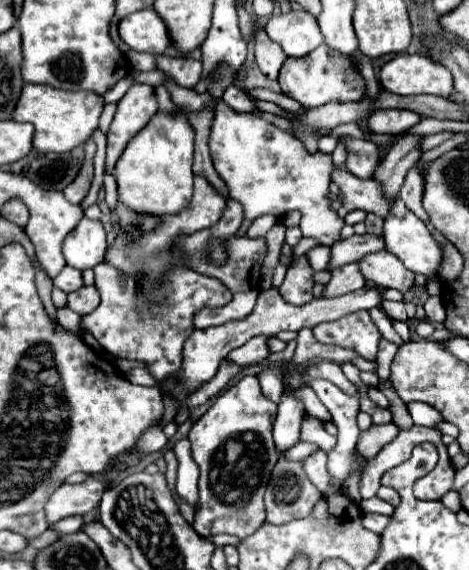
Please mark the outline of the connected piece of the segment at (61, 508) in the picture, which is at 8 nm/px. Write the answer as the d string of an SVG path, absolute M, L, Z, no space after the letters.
M87 477L79 485L63 483L49 497L49 501L45 505L45 513L47 513L49 523L57 523L59 519L63 519L67 515L89 513L91 509L95 509L99 505L101 495L109 483L111 481L107 481L107 477Z

